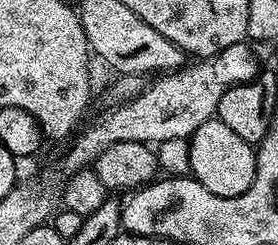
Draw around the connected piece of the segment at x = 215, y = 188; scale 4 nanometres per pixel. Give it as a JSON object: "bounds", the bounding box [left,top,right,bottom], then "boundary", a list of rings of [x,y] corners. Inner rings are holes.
{"bounds":[188,116,257,200],"boundary":[[[215,116],[194,132],[188,139],[189,143],[189,171],[206,195],[217,200],[243,196],[247,188],[255,180],[257,171],[257,151],[254,143],[243,140],[236,132],[231,132],[227,124],[220,122]]]}

